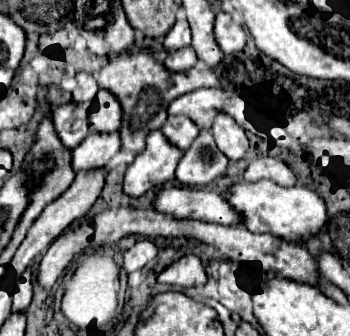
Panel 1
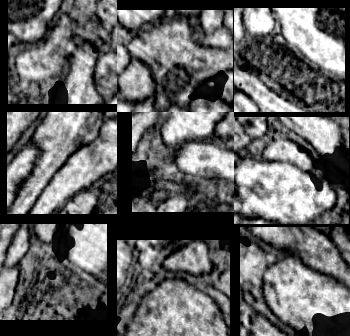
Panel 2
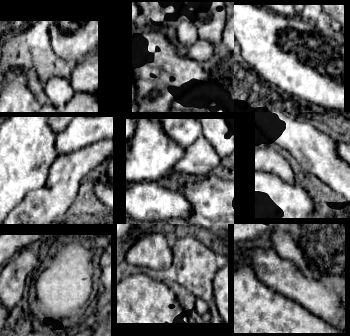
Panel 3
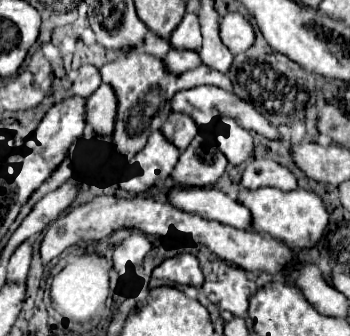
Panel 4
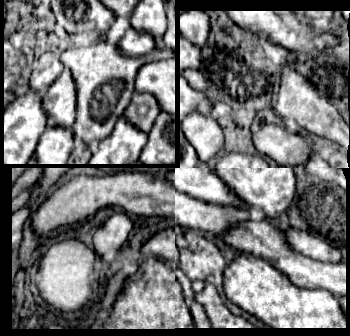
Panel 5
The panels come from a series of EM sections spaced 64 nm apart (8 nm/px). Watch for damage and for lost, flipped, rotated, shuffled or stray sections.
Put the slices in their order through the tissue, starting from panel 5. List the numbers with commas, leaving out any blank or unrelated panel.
5, 4, 1, 2, 3

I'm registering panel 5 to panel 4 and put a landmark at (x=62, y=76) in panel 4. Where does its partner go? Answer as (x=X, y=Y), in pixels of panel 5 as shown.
(x=28, y=61)

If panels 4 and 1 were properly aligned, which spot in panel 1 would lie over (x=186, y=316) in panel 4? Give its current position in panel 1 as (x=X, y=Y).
(x=195, y=320)

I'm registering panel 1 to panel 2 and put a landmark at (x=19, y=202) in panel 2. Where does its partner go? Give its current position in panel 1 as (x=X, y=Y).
(x=0, y=255)

